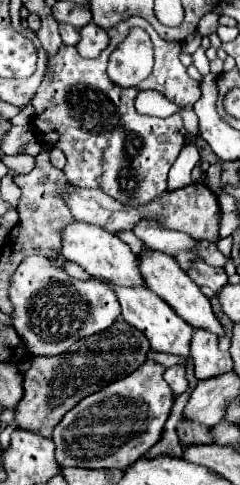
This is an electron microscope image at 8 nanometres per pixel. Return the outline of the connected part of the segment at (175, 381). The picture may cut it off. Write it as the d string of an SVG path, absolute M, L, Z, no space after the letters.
M177 364L177 366L171 366L165 370L165 382L171 386L175 396L183 394L189 386L189 382L185 378L185 370L187 370L187 364Z

